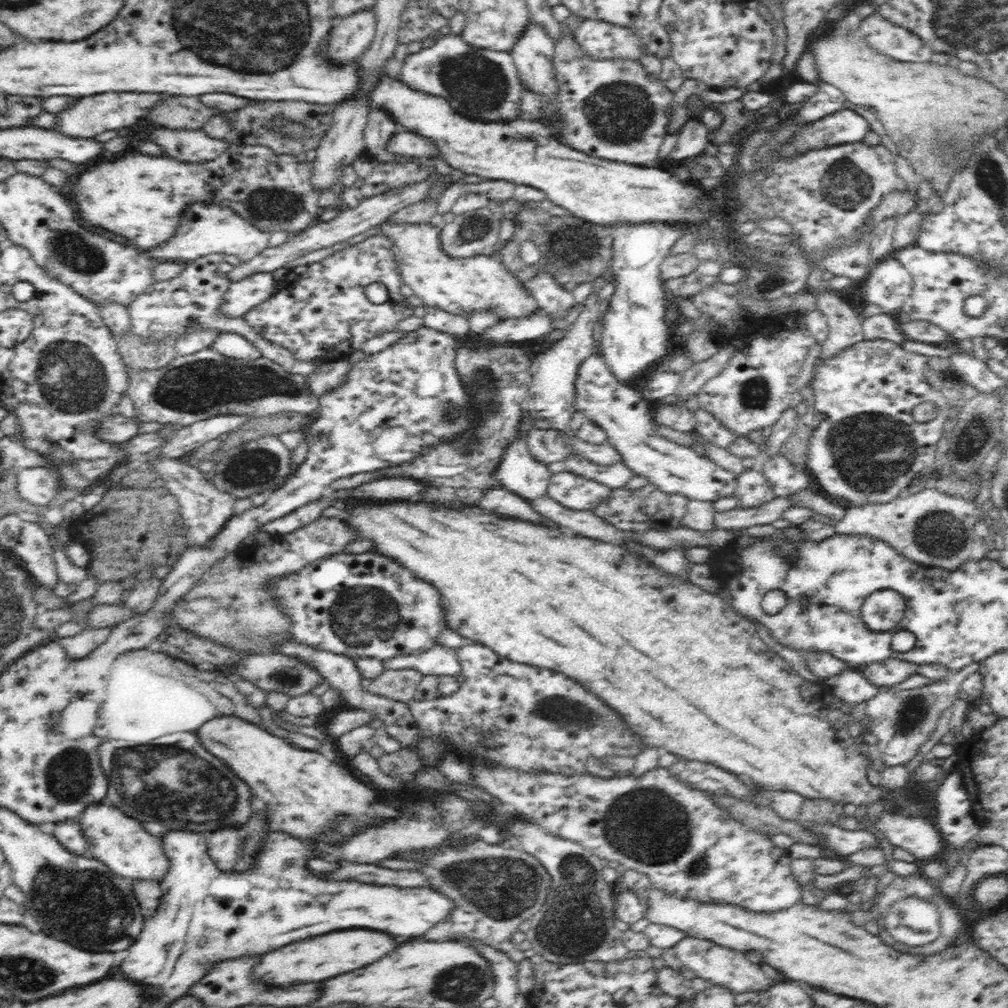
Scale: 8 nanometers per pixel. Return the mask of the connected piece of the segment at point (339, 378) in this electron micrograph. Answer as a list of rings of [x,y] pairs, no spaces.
[[[344,358],[324,361],[314,374],[306,376],[312,393],[319,398],[325,392],[341,385],[345,380],[345,374],[350,370],[351,364],[351,362]]]

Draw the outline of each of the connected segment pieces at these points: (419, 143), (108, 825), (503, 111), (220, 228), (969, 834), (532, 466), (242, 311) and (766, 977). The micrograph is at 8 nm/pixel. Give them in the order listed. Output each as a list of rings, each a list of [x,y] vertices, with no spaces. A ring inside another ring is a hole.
[[[399,129],[388,142],[388,152],[401,158],[417,157],[427,161],[430,156],[438,156],[443,160],[436,145],[428,138]]]
[[[105,800],[89,804],[77,821],[87,842],[89,856],[98,858],[114,874],[126,879],[160,881],[169,867],[161,839],[148,833],[138,819],[126,815],[120,808],[107,804]]]
[[[440,36],[434,46],[405,56],[401,81],[411,89],[448,98],[452,109],[472,120],[511,121],[522,116],[519,110],[520,83],[510,52],[472,47],[461,36]]]
[[[194,202],[192,206],[186,208],[184,220],[180,222],[178,232],[164,242],[162,246],[152,248],[156,258],[166,258],[166,260],[176,260],[176,262],[186,263],[194,258],[204,258],[206,255],[218,253],[221,256],[225,254],[234,254],[244,263],[250,260],[256,253],[263,251],[268,247],[270,233],[258,229],[250,220],[242,219],[236,211],[220,203],[200,204]],[[186,260],[186,262],[184,262]]]
[[[952,772],[945,776],[934,794],[934,801],[934,826],[950,844],[964,846],[970,840],[976,840],[980,825],[974,820],[973,808],[960,773]]]
[[[524,412],[524,418],[517,426],[517,437],[504,449],[501,461],[493,472],[494,479],[504,489],[528,498],[529,503],[547,495],[552,476],[547,465],[538,462],[529,451],[528,432],[534,422],[535,419]]]
[[[258,272],[243,280],[230,283],[223,294],[223,301],[219,306],[219,314],[230,318],[243,317],[257,304],[263,303],[274,292],[276,280],[272,272]]]
[[[685,936],[673,946],[671,952],[680,960],[685,971],[694,972],[696,977],[708,980],[714,986],[724,986],[735,995],[742,992],[768,992],[780,982],[773,978],[768,969],[754,962],[744,952],[722,947],[712,941]]]

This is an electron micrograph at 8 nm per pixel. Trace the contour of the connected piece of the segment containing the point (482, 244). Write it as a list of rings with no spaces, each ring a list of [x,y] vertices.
[[[495,205],[455,215],[440,229],[440,245],[454,258],[495,254],[502,219]]]

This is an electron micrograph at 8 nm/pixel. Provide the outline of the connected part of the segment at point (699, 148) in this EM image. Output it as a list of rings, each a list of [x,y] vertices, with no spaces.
[[[691,118],[683,125],[676,147],[672,150],[672,160],[687,160],[700,153],[705,153],[709,130],[700,120]]]

